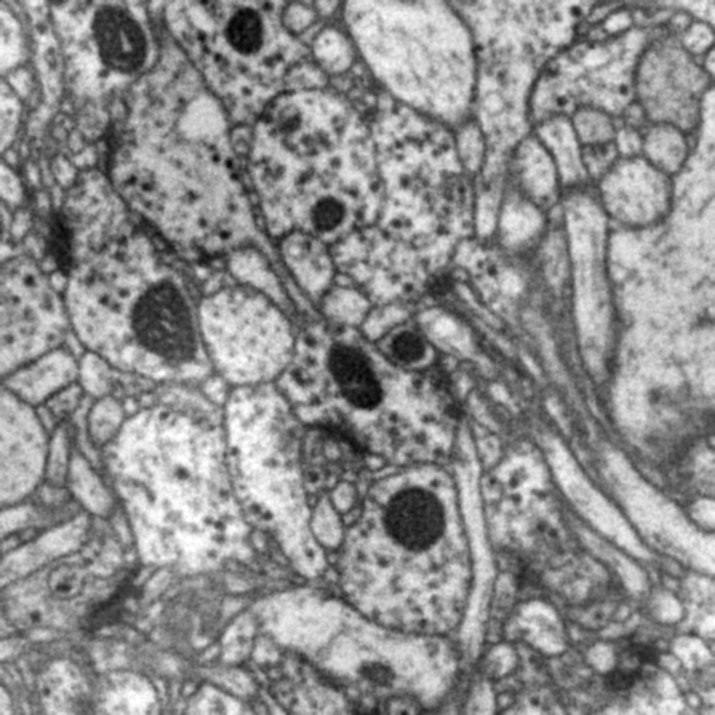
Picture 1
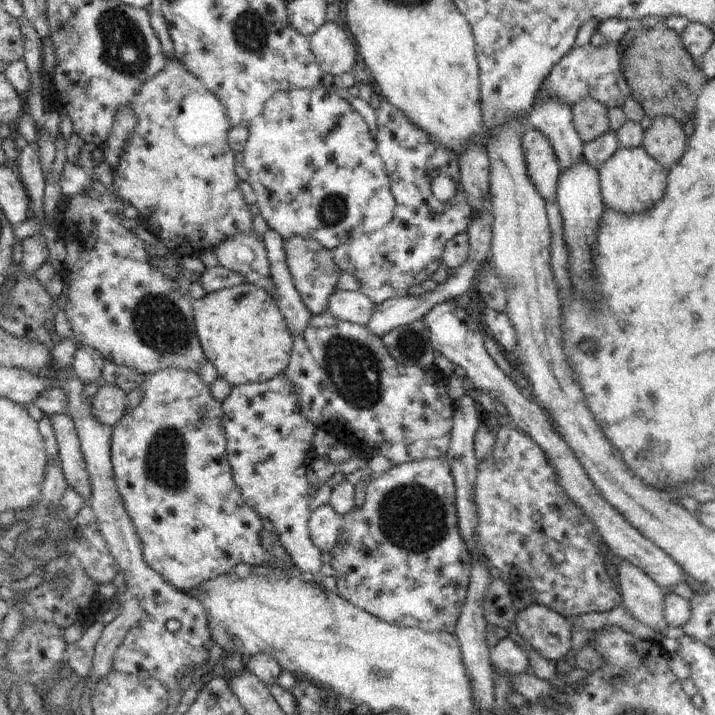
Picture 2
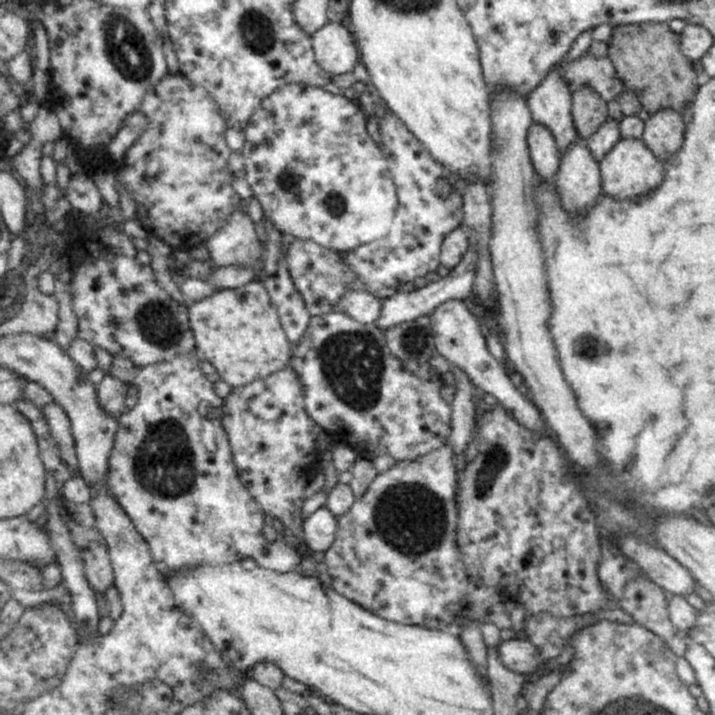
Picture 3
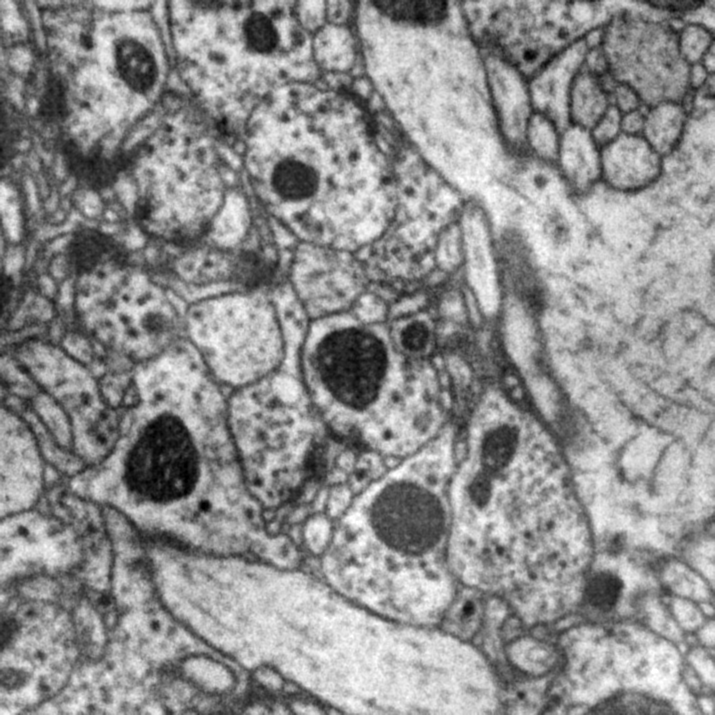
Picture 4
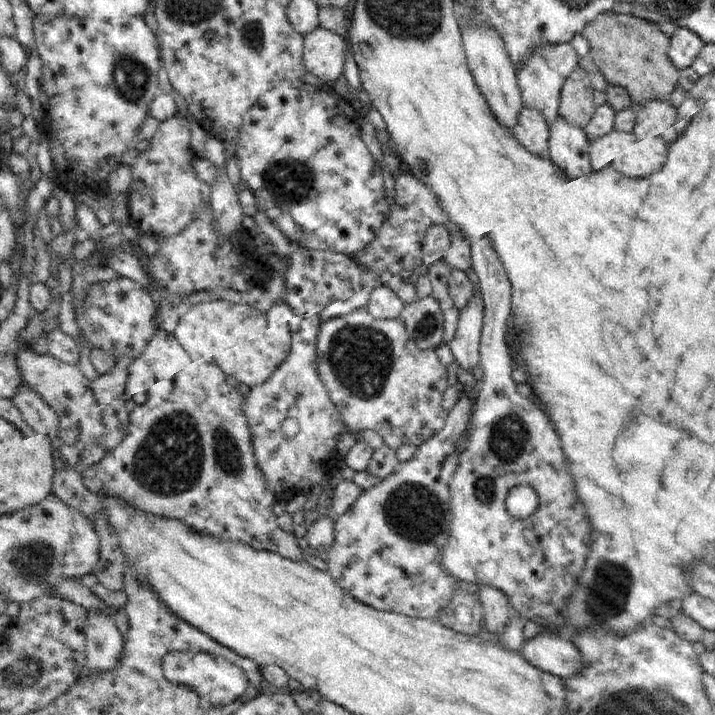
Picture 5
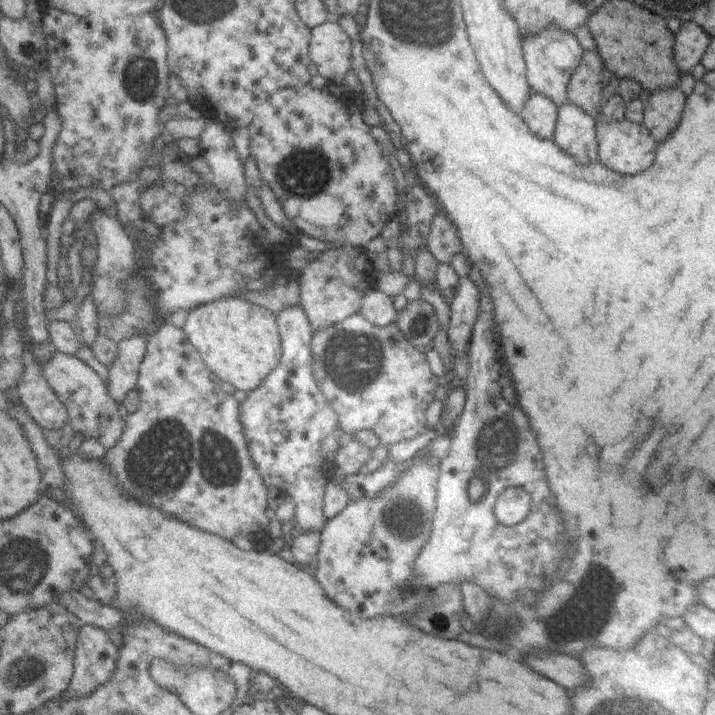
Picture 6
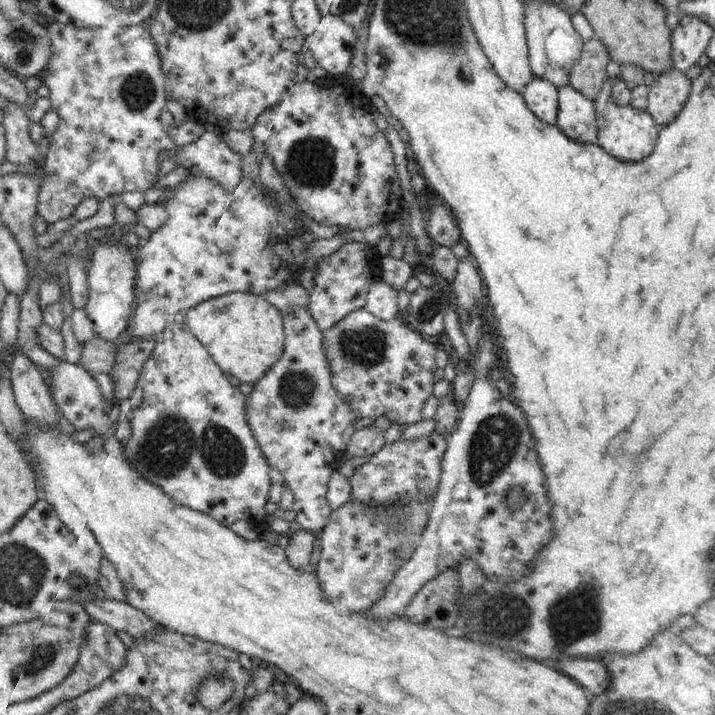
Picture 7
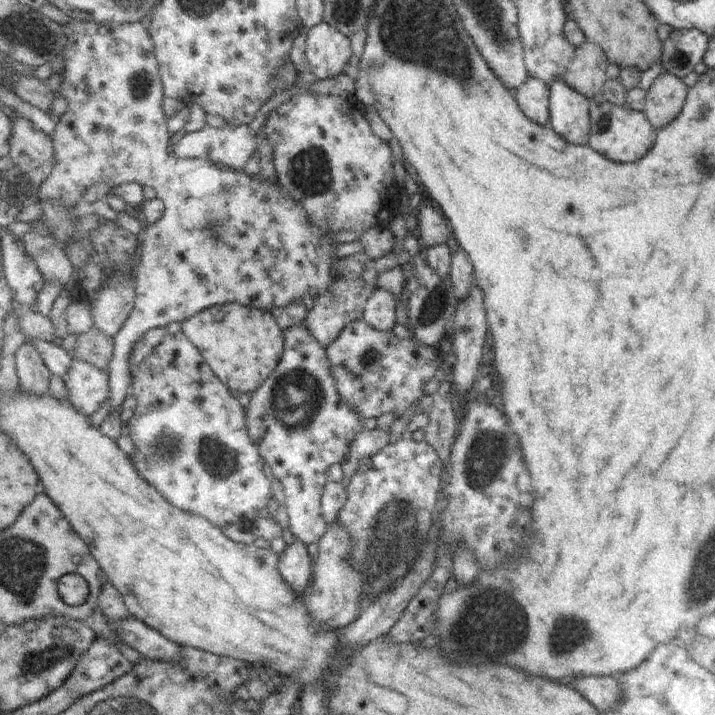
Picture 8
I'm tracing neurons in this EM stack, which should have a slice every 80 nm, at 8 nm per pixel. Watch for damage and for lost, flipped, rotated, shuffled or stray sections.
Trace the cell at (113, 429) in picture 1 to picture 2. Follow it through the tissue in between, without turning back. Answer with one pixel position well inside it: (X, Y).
(110, 403)

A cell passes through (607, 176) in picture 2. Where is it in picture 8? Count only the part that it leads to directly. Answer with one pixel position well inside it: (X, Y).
(625, 136)

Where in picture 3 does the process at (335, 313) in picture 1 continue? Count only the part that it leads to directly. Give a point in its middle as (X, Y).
(362, 306)

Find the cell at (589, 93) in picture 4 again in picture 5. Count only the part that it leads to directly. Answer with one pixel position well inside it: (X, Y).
(578, 105)

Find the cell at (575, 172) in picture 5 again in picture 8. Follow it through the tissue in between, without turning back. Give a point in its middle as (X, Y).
(570, 111)

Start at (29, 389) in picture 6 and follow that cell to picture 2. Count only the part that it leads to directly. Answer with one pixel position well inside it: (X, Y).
(79, 478)

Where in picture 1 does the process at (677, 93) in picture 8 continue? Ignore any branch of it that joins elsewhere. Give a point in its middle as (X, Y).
(664, 146)

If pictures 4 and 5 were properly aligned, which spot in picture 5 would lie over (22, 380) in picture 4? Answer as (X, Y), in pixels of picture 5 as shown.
(13, 385)

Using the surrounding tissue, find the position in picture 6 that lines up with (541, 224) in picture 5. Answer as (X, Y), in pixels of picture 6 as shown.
(532, 229)

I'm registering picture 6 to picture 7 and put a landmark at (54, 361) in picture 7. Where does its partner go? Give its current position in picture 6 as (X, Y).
(58, 353)

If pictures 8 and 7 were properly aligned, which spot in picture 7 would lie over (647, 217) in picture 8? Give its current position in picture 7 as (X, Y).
(651, 209)

